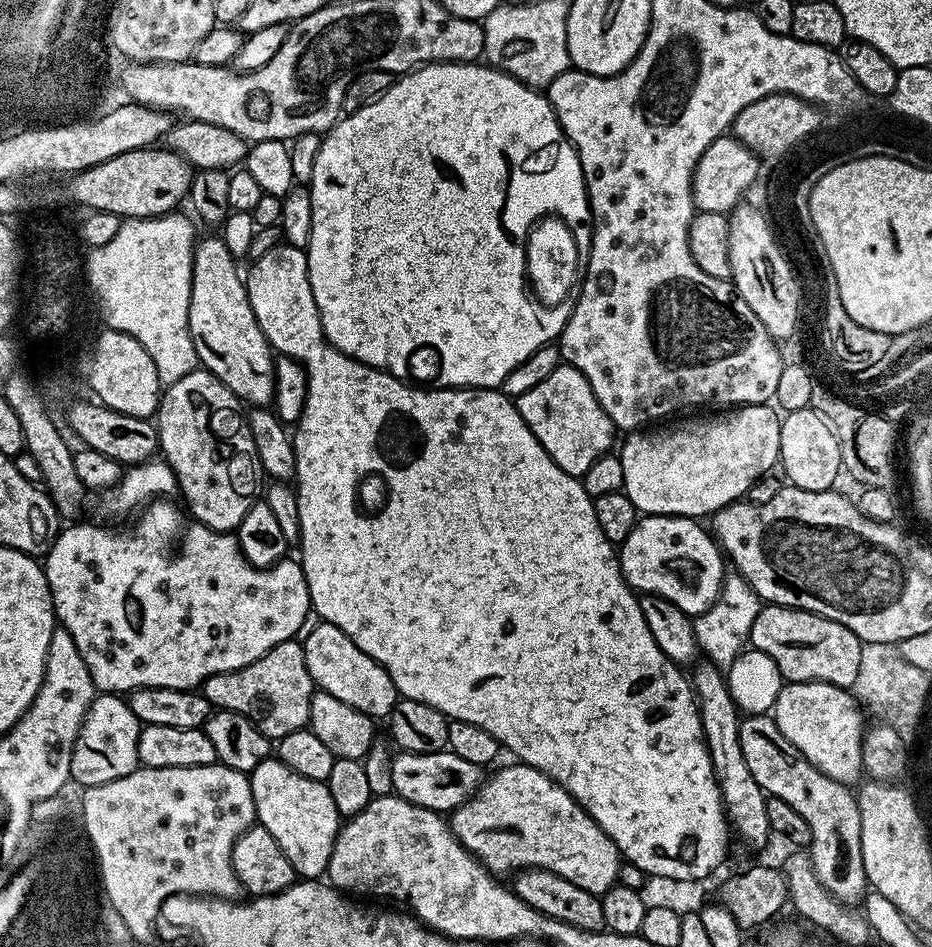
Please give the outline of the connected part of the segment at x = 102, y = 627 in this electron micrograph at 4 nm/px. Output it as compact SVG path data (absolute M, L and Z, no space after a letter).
M168 498L153 500L151 504L147 505L147 507L135 517L135 519L137 518L136 525L134 525L133 528L126 529L125 532L115 532L112 528L99 528L96 524L76 524L80 522L69 523L72 525L70 525L68 529L65 527L63 531L57 535L56 539L52 541L51 548L48 549L46 555L43 557L42 567L44 569L44 577L48 579L48 588L52 591L52 610L55 619L59 621L66 631L68 631L70 638L74 638L74 646L78 646L78 654L82 654L82 662L86 662L86 666L90 670L92 685L101 693L131 694L138 688L169 688L170 690L182 690L183 692L199 689L204 681L210 679L214 674L222 674L223 672L229 672L230 670L238 670L242 666L246 666L250 662L262 658L262 654L266 654L271 648L278 646L278 642L286 642L287 640L293 639L296 631L302 625L303 619L306 618L308 610L312 607L310 590L306 586L306 574L302 570L299 559L292 558L292 560L290 560L290 558L283 558L277 561L276 564L270 565L268 568L256 568L247 560L246 554L243 553L240 548L240 543L233 533L210 530L205 524L192 522L189 523L189 528L180 536L180 512L171 504L172 502L173 501Z

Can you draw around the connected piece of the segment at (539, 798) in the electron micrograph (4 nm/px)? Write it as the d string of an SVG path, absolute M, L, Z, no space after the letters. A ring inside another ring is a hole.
M528 764L497 767L476 795L451 813L452 833L489 872L515 874L526 868L550 870L574 886L601 897L621 879L618 846L562 786Z

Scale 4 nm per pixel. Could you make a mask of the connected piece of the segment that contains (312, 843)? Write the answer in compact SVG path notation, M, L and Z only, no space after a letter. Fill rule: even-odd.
M269 758L262 761L252 771L250 779L257 821L263 828L270 830L270 834L274 834L274 842L278 842L278 846L282 846L282 854L286 854L286 858L290 858L297 877L323 877L328 871L330 854L334 850L336 835L340 833L342 823L338 806L334 806L334 798L330 798L327 783L314 778L302 778L302 774L290 770L290 766L286 766L279 758Z

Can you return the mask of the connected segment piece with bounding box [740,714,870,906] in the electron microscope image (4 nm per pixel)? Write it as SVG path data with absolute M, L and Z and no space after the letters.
M745 715L740 722L740 745L742 758L746 758L750 774L754 774L754 782L758 782L761 790L771 799L790 802L790 806L794 806L794 810L798 810L805 820L806 826L810 826L812 841L808 843L806 851L813 862L818 882L841 906L863 905L870 885L866 878L866 866L862 862L862 818L856 801L857 793L849 785L834 782L834 778L822 774L822 770L818 770L818 766L808 761L806 754L802 754L802 750L798 750L798 746L794 746L786 734L782 734L771 715Z

